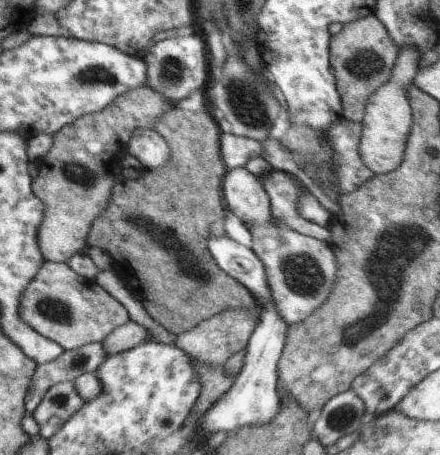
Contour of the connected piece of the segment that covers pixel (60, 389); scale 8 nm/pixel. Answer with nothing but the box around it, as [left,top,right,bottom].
[32,381,84,439]

